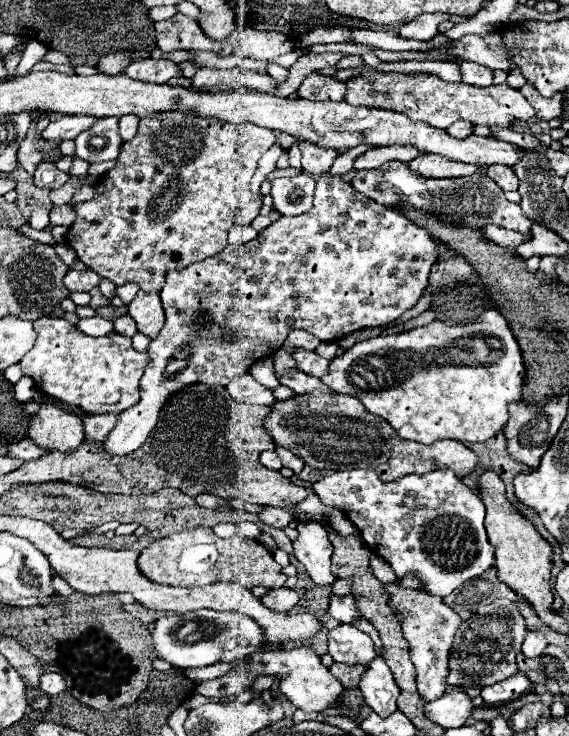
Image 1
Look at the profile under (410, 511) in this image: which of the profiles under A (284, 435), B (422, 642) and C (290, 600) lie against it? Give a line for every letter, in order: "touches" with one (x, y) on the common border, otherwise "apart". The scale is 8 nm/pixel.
A: touches (400, 477)
B: touches (433, 594)
C: apart

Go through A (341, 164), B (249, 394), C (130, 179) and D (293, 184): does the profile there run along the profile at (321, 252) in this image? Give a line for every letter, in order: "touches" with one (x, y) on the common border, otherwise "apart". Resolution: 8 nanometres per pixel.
A: touches (335, 174)
B: touches (236, 377)
C: touches (189, 265)
D: touches (309, 208)

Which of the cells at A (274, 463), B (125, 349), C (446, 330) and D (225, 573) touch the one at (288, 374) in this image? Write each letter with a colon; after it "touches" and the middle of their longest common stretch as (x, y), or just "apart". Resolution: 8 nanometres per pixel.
A: apart
B: apart
C: touches (326, 386)
D: apart

